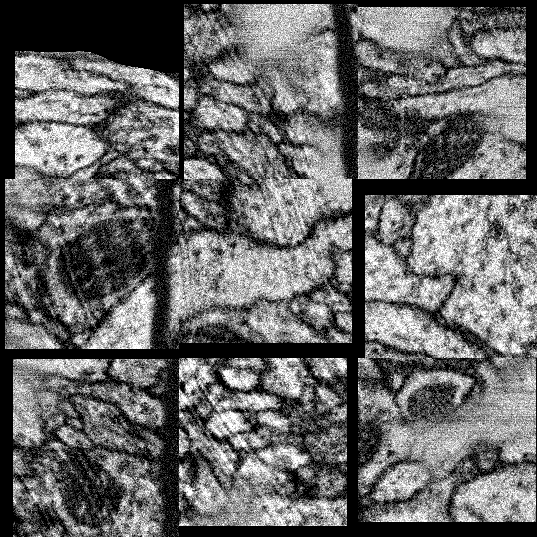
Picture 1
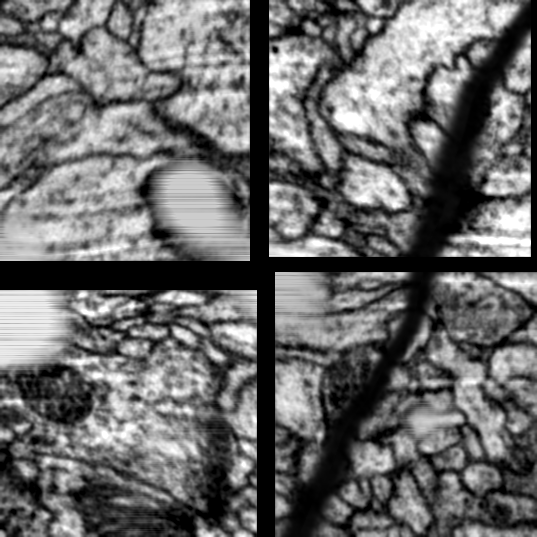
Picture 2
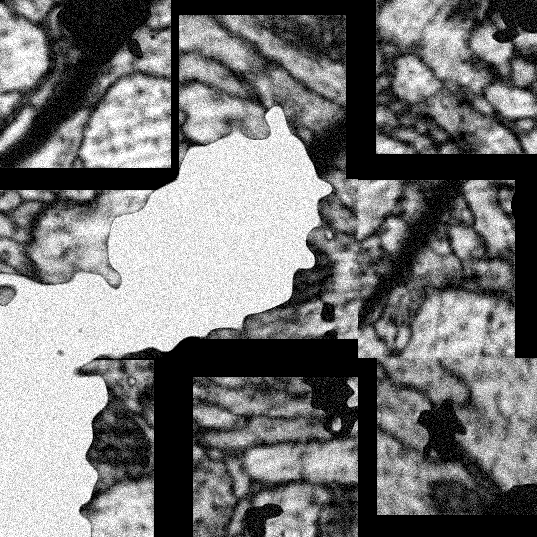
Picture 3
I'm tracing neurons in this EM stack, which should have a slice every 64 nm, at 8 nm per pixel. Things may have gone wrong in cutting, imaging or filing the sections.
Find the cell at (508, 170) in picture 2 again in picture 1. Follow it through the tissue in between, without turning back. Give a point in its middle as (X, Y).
(401, 483)

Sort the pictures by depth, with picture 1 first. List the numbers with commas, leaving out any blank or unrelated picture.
1, 2, 3

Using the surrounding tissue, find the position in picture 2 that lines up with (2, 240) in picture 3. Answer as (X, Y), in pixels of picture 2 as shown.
(242, 505)

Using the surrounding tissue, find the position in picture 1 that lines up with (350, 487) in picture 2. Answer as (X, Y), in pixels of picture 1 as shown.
(330, 289)

